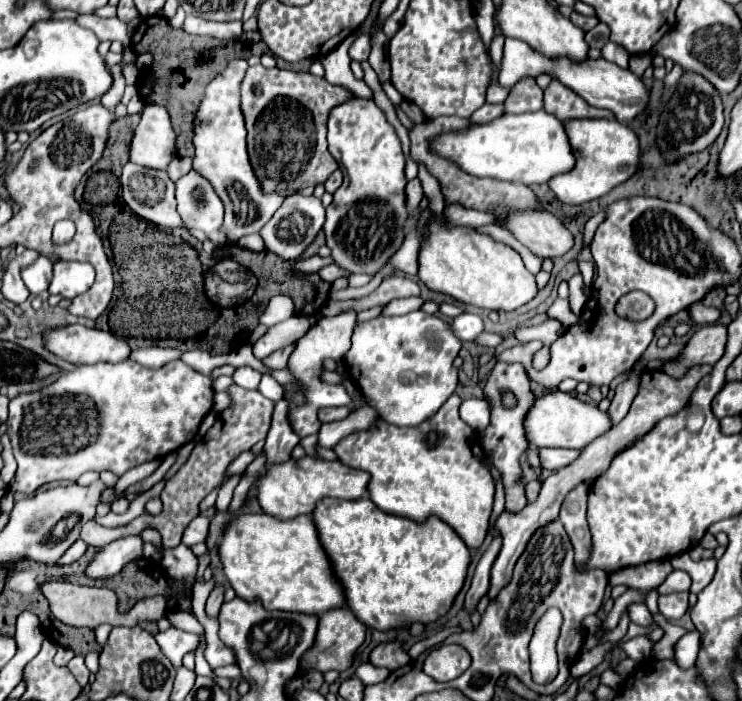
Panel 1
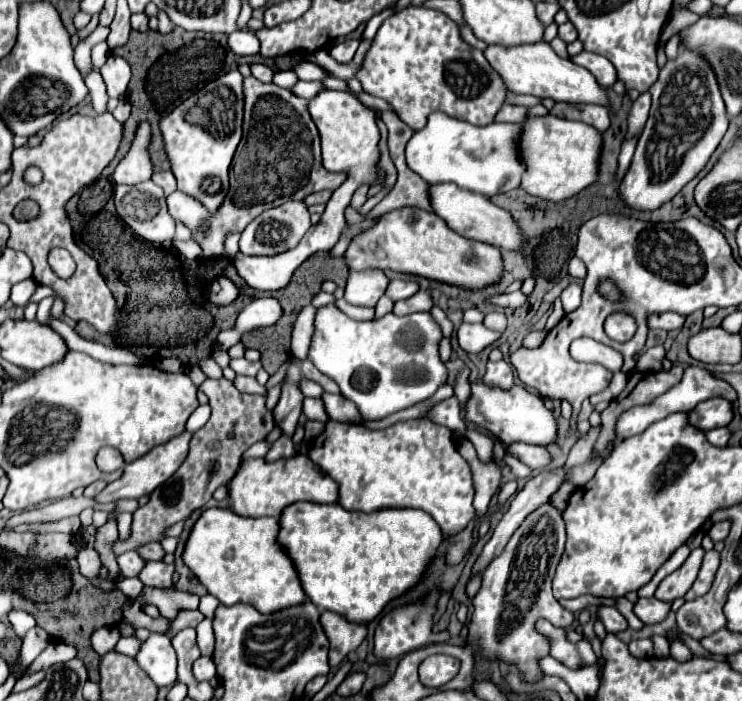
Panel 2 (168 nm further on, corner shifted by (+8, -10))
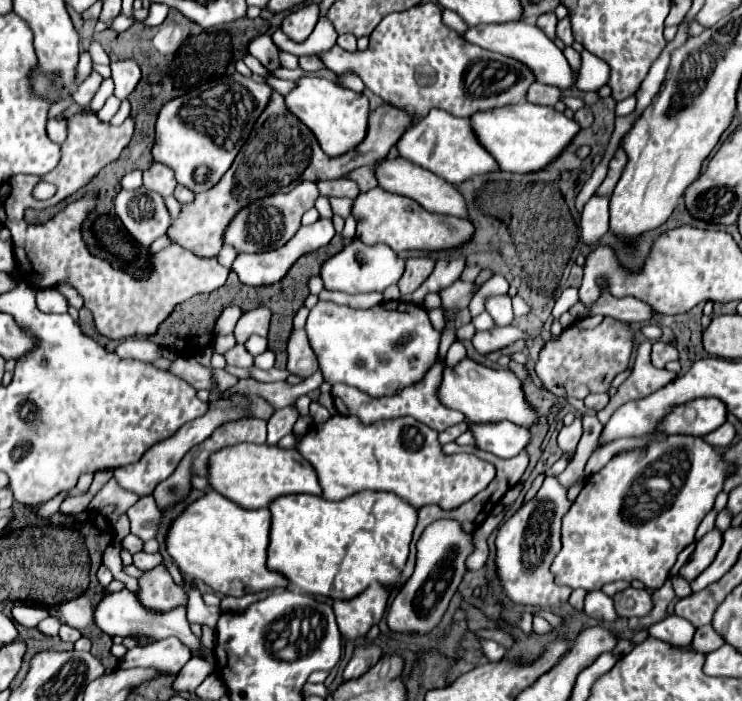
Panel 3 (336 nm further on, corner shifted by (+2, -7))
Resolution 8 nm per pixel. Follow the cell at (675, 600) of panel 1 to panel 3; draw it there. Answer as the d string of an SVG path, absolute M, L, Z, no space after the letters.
M627 587L625 591L613 595L613 605L619 617L641 617L651 611L653 601L647 591Z

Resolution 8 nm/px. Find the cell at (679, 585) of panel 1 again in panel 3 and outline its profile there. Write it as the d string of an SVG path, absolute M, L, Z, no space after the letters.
M715 527L711 529L709 533L705 533L699 541L697 541L697 547L695 551L691 553L691 557L687 559L687 563L681 567L679 575L685 577L687 581L695 579L703 569L709 567L709 563L715 559L717 551L721 549L721 543L723 543L723 533Z

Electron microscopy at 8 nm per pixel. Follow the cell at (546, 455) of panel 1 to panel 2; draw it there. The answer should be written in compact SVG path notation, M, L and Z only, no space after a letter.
M509 444L509 454L527 464L531 470L541 470L551 464L551 454L543 446L533 446L533 444Z

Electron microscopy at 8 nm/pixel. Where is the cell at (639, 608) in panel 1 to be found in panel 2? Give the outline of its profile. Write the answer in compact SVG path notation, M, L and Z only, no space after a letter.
M601 606L599 608L599 612L597 612L597 616L601 618L601 622L605 624L605 628L607 628L607 632L621 632L621 630L627 630L629 628L629 624L627 624L627 620L625 620L625 616L617 610L617 608L611 608L611 606Z

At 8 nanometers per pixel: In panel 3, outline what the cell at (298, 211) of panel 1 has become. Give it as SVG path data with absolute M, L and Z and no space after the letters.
M301 181L287 193L267 195L257 199L235 213L231 223L223 233L223 245L235 247L237 253L263 253L283 247L301 227L301 215L315 205L319 197L317 185L313 181Z

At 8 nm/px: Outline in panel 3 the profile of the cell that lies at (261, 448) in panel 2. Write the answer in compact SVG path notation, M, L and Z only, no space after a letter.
M285 407L285 409L277 409L275 415L269 419L267 423L267 429L269 429L269 435L267 435L267 443L269 445L277 445L277 441L285 435L289 435L293 431L293 425L297 421L299 413L295 407Z

